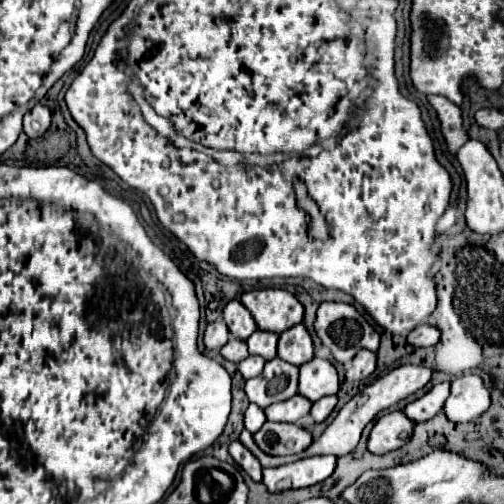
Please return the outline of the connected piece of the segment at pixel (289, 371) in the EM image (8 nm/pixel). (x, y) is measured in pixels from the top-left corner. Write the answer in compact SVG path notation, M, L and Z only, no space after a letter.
M274 358L264 366L262 376L246 380L244 392L252 404L268 408L270 404L292 398L296 394L296 386L298 386L298 368L286 364L284 360Z

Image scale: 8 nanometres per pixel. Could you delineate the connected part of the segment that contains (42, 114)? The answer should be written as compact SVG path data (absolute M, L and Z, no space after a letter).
M36 104L24 116L24 132L28 138L40 138L50 128L50 110L42 104Z

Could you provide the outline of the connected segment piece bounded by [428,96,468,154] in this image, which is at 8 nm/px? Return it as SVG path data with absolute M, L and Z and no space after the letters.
M428 96L428 102L436 110L436 116L440 120L440 132L446 140L448 152L456 154L462 148L462 144L468 140L466 132L462 130L460 108L456 104L450 104L450 100L446 100L442 96Z

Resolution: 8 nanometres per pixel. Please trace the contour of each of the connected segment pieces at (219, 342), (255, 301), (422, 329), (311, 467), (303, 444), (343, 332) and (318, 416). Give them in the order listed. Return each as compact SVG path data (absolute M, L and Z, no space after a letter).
M216 320L216 322L210 322L206 326L206 332L204 332L204 344L208 350L220 350L226 342L228 342L228 328L222 320Z
M266 288L242 294L242 304L250 310L260 330L282 334L304 318L302 304L286 290Z
M422 324L408 334L408 344L412 348L428 348L428 346L438 344L438 340L440 340L440 332L428 324Z
M312 456L286 464L282 468L264 468L262 484L270 492L282 492L288 488L310 488L324 482L336 468L334 456Z
M266 422L258 434L254 434L258 448L270 456L300 454L312 442L312 434L296 424Z
M322 302L318 308L318 316L314 322L314 330L318 334L318 338L322 340L322 344L326 348L332 350L332 356L338 364L346 364L350 362L360 350L370 350L370 352L378 352L378 344L380 344L380 336L378 332L366 322L366 318L350 304L342 304L342 302Z
M326 396L326 398L322 398L322 400L318 400L318 402L312 404L310 416L314 418L314 422L320 424L320 422L324 422L330 416L330 412L334 410L334 406L336 406L336 396Z

